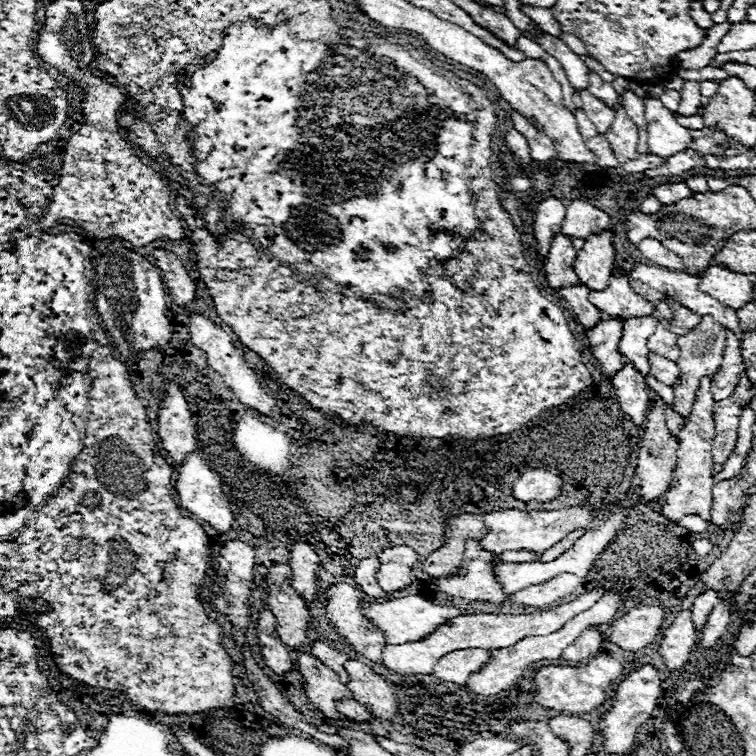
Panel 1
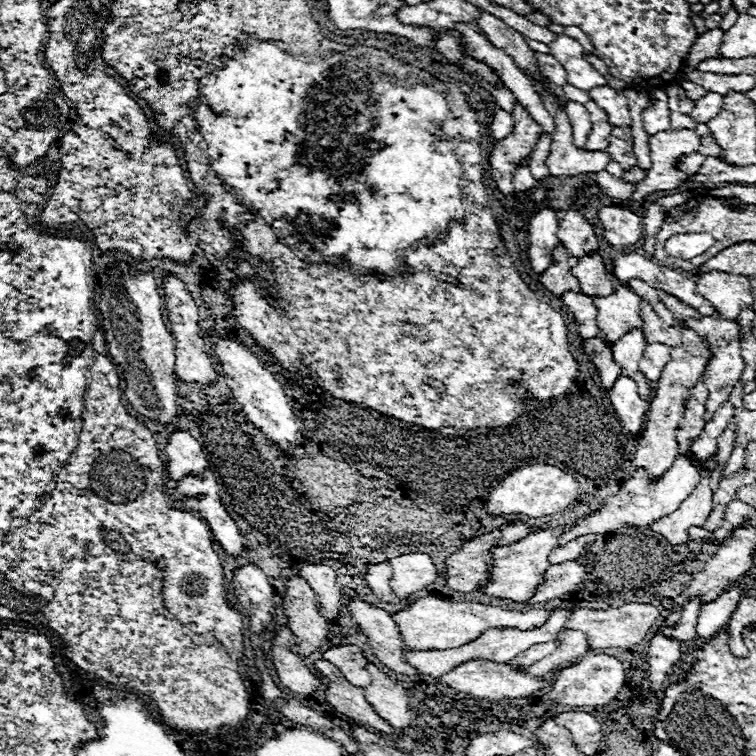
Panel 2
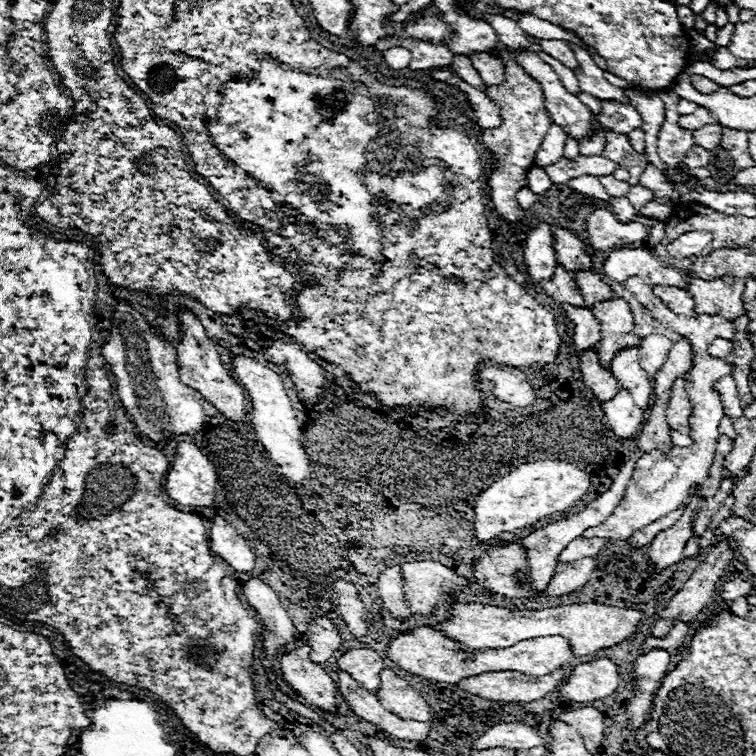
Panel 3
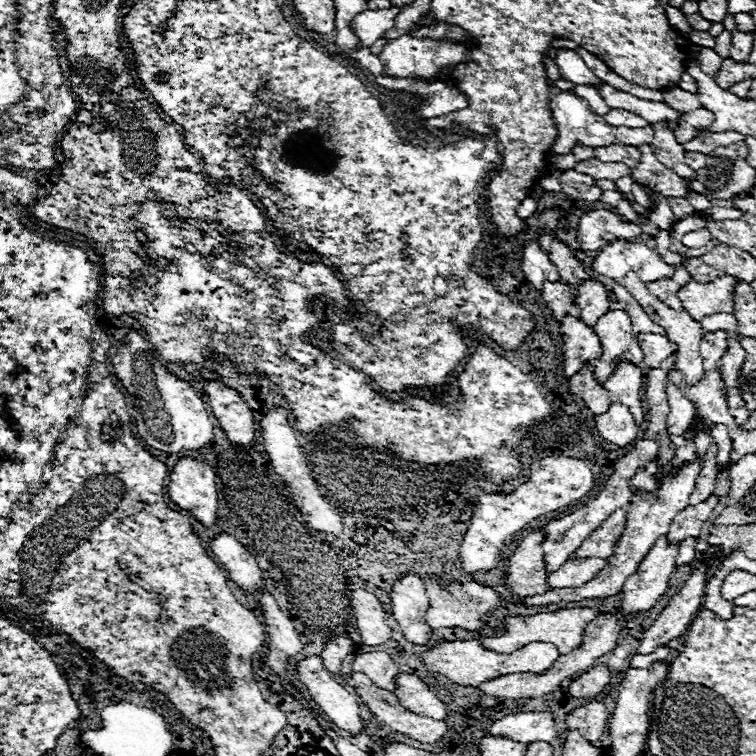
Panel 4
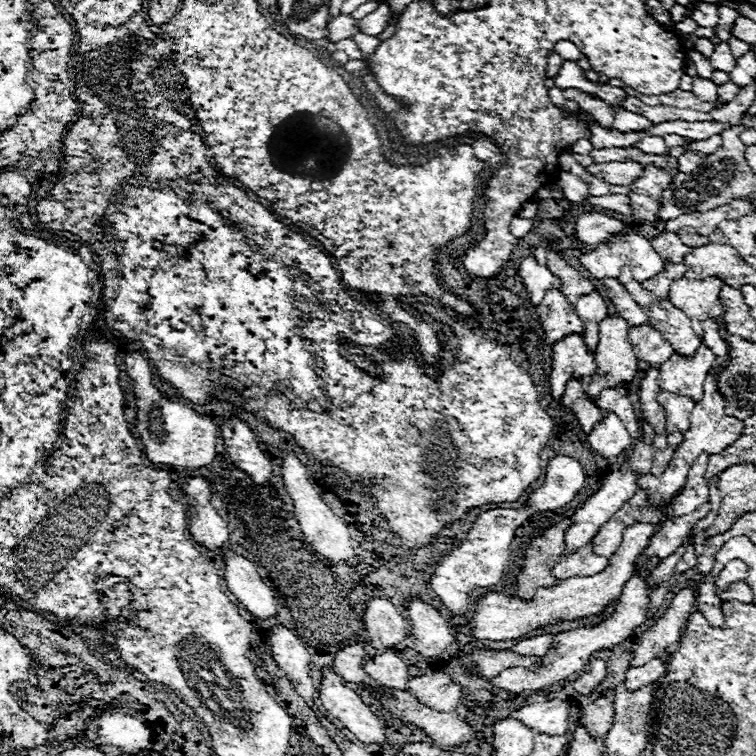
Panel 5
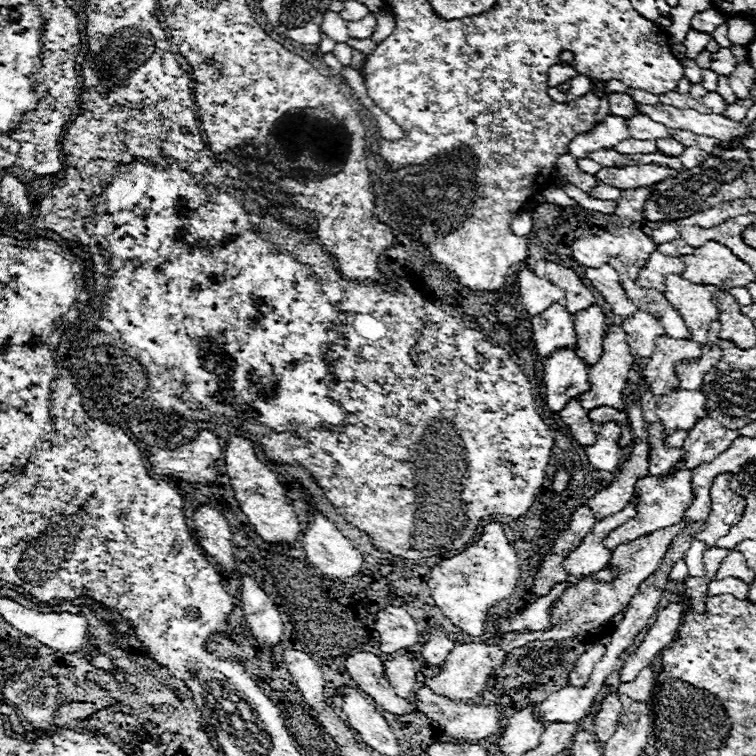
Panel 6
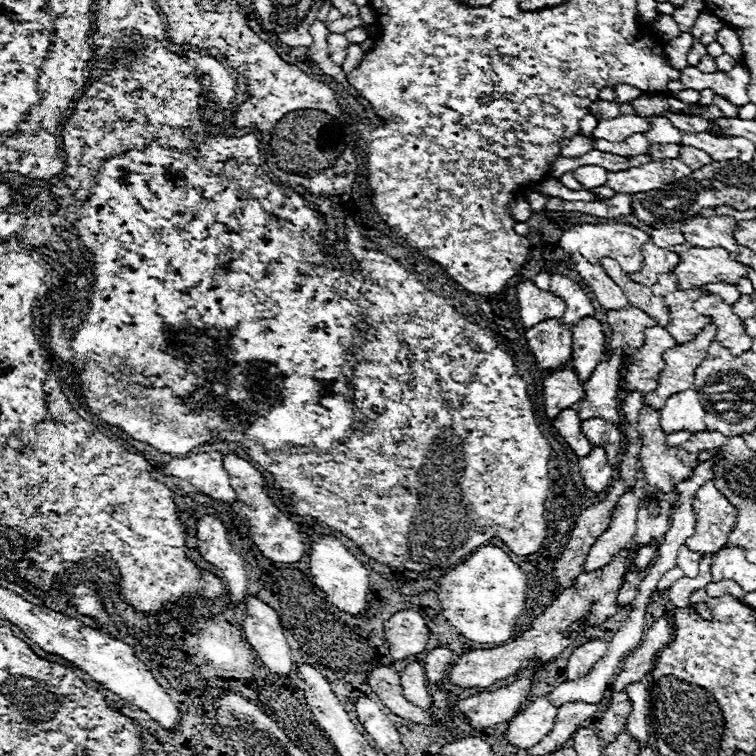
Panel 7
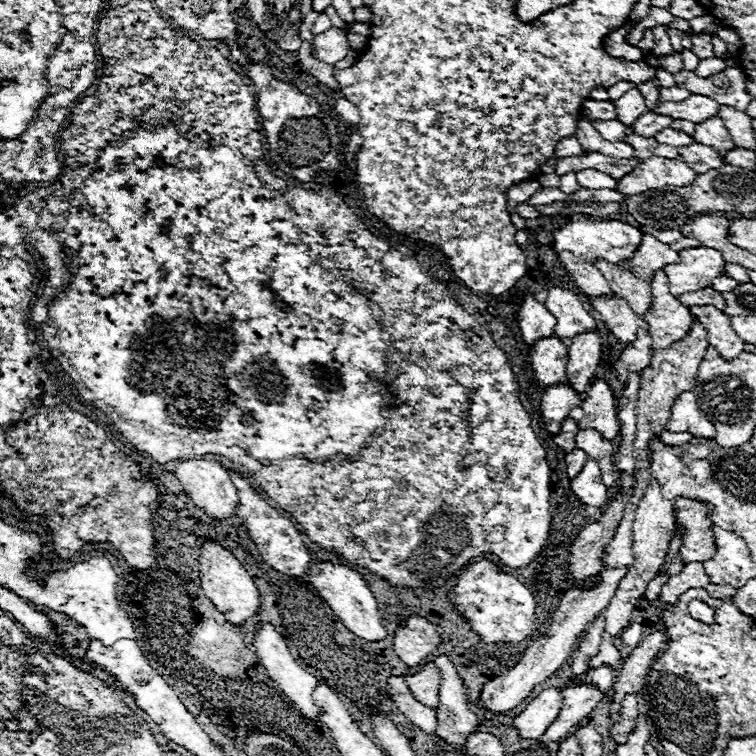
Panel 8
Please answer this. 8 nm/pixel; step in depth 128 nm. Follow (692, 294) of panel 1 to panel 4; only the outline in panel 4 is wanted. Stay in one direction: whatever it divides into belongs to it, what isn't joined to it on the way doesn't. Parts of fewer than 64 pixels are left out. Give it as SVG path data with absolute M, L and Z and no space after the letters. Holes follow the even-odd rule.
M616 240L604 246L594 258L592 268L616 282L620 282L628 272L636 272L646 284L674 276L674 266L666 264L652 248L626 240Z

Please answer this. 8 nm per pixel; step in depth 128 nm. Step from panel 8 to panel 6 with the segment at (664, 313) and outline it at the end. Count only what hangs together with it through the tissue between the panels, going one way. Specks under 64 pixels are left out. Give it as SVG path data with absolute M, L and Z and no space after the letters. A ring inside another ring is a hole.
M678 274L666 278L664 296L670 304L684 316L692 340L698 344L708 342L708 326L712 320L718 320L718 308L714 304L714 284L692 284Z

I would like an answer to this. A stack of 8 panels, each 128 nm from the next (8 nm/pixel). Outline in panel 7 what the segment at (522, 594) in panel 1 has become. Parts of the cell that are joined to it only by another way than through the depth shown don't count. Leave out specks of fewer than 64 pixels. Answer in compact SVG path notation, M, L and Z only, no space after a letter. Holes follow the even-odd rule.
M626 492L620 500L616 510L612 512L612 522L608 530L598 536L598 540L592 544L592 552L588 552L584 562L584 572L596 570L606 566L612 556L622 548L632 548L632 536L636 532L636 514L640 506L640 498L636 498L632 492Z

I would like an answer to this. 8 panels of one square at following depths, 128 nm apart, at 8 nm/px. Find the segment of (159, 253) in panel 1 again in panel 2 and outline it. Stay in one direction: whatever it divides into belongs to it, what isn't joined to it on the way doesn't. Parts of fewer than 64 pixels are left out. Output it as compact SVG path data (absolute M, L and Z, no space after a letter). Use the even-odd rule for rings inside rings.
M166 272L164 276L164 300L166 300L166 314L172 324L172 334L176 336L176 374L180 380L186 382L200 382L200 384L212 384L216 378L214 362L206 354L206 342L200 336L200 326L198 326L198 306L190 292L186 290L186 284L176 278L174 274Z

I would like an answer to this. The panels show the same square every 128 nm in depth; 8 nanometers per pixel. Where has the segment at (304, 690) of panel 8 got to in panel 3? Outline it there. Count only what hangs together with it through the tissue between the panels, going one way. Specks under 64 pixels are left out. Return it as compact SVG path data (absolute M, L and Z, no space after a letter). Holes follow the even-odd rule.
M220 514L212 518L210 548L238 572L248 572L254 568L254 552L248 542Z

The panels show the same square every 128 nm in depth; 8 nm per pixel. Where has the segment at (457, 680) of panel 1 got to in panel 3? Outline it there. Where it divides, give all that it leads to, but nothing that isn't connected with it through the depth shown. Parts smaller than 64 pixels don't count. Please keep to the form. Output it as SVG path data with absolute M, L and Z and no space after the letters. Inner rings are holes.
M558 668L548 676L528 676L520 672L484 672L478 676L468 676L458 682L458 686L474 696L486 700L506 700L506 702L534 702L544 698L548 692L556 690L562 682L566 670Z

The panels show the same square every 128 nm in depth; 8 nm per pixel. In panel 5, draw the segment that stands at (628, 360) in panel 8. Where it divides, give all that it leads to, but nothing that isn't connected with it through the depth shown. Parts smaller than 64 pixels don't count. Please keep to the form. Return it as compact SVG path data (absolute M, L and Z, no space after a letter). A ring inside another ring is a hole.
M704 344L696 350L696 356L690 360L678 354L672 354L672 360L666 360L664 364L660 364L660 380L658 380L660 390L680 392L692 398L694 402L700 402L704 394L702 390L704 378L710 372L714 360L716 360L716 354Z

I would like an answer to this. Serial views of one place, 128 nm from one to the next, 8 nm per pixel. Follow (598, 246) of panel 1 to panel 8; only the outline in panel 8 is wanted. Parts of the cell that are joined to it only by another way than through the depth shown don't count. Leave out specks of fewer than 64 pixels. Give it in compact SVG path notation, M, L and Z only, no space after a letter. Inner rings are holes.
M596 330L582 332L570 340L568 346L568 382L576 392L584 392L594 378L594 372L602 358L602 344Z

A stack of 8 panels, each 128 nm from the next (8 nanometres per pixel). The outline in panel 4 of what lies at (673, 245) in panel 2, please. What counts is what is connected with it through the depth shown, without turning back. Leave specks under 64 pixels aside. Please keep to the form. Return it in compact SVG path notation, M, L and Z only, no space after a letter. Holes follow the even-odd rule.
M704 228L702 230L694 230L694 232L688 232L688 234L682 236L682 244L686 248L702 248L702 246L708 244L708 240L710 240L710 232L704 230Z

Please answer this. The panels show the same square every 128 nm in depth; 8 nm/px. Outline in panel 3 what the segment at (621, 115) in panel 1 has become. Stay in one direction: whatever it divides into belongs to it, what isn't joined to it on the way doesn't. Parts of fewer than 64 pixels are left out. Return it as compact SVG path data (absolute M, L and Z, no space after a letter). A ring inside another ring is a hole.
M608 132L606 136L608 144L604 148L604 154L608 160L616 162L618 166L626 168L630 172L630 184L638 184L640 174L644 172L646 168L646 158L642 154L638 154L630 142L628 142L628 136L626 134L618 134L618 132Z

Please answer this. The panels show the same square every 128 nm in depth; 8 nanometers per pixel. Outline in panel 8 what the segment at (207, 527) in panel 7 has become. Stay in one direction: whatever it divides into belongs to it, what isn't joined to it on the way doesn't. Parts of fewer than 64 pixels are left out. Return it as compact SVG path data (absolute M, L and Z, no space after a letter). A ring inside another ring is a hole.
M212 538L204 540L200 554L202 554L200 556L200 580L202 580L202 590L204 590L206 598L210 598L214 602L214 606L232 624L242 624L248 618L252 618L260 606L258 588L256 588L254 580L250 578L250 574L246 572L246 568L242 566L242 562L236 560L236 556L230 550L220 546Z

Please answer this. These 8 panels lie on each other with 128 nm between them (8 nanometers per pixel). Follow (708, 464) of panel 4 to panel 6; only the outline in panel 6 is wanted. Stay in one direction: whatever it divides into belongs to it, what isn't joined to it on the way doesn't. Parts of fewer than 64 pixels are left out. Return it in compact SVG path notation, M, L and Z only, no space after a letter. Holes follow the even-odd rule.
M676 472L674 478L658 478L658 476L646 476L644 480L640 480L634 488L634 496L636 496L636 518L626 520L622 526L618 526L616 530L612 530L606 538L604 538L604 546L608 550L614 550L618 544L634 540L636 536L644 536L648 532L660 530L660 528L668 528L672 524L678 524L684 518L686 508L692 504L694 500L694 490L692 490L692 472Z

